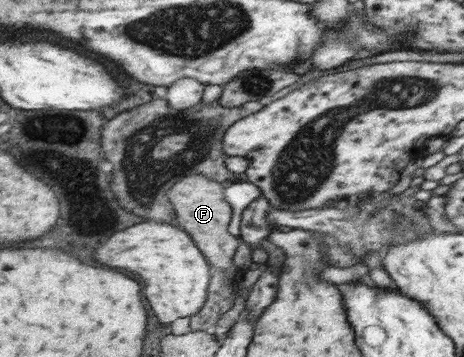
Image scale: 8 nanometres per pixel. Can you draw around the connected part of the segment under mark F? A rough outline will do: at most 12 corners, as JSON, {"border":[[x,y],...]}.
{"border":[[204,174],[166,193],[212,267],[232,273],[240,238],[225,188]]}

